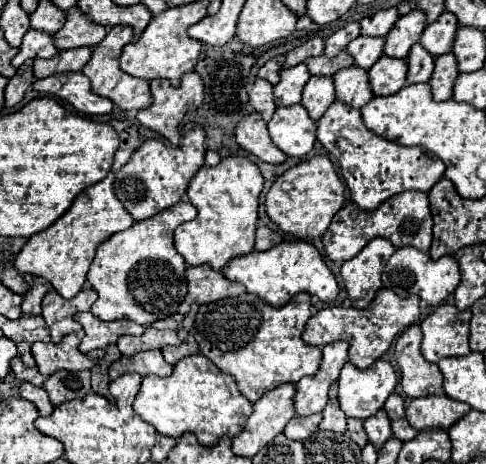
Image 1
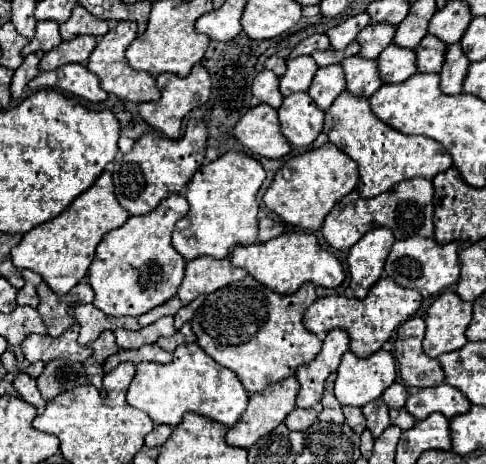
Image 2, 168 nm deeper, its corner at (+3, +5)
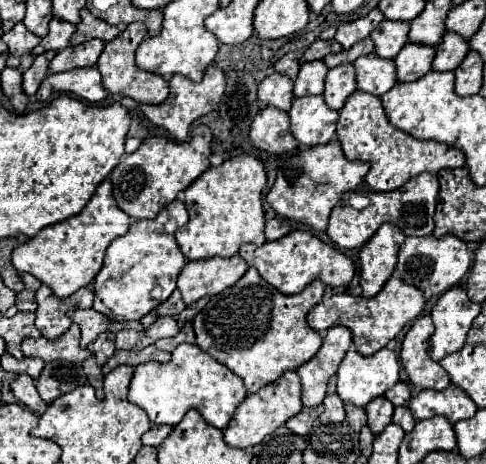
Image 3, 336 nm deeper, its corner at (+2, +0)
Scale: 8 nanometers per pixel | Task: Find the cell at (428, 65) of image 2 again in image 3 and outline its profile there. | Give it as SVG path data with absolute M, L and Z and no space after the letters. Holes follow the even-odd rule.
M450 31L444 33L440 45L436 45L432 71L454 71L462 63L462 57L466 57L468 49L470 47L466 45L466 41L462 41L462 37Z

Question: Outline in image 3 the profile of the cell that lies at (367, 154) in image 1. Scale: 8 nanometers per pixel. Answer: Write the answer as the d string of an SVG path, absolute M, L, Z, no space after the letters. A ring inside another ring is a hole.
M354 91L344 107L338 111L336 123L336 137L342 145L346 159L350 161L364 161L370 163L370 171L366 175L366 183L372 191L394 191L402 187L406 181L420 173L438 173L440 169L456 169L464 167L464 153L436 141L422 141L414 139L408 133L392 127L384 115L380 97L370 93Z

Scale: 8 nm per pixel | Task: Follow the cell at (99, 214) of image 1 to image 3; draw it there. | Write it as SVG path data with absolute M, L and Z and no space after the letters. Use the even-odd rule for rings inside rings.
M104 179L78 215L44 227L28 243L16 247L12 251L12 263L20 273L32 273L36 279L46 283L54 295L68 297L80 287L86 287L96 277L102 267L106 247L112 239L124 235L128 227L130 217L116 205L110 179Z

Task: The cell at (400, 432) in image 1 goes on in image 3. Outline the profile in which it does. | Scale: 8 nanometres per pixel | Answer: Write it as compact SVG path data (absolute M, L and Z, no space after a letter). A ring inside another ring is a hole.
M396 407L394 409L394 423L400 425L406 433L410 433L414 429L414 425L416 425L416 421L414 421L414 417L412 417L408 407Z

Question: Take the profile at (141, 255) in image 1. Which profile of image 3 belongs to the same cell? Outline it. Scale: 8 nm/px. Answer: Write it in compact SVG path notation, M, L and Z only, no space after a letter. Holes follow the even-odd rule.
M174 199L158 217L138 219L130 225L128 233L116 237L104 257L104 265L94 279L94 309L112 317L112 321L142 319L146 313L166 301L176 289L176 279L186 265L186 257L176 245L174 231L188 223L186 205Z

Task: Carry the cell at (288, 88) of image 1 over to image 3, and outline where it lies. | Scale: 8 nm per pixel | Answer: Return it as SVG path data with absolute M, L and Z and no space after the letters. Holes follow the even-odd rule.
M322 61L304 63L300 67L300 73L298 73L296 81L294 81L294 97L322 93L326 73L328 73L328 67L324 67Z

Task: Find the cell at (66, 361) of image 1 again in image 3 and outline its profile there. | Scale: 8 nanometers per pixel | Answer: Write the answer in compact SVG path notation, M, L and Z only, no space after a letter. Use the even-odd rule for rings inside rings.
M76 323L58 339L26 339L22 343L22 353L26 357L38 357L42 361L70 361L70 363L80 363L90 357L88 349L80 347L80 329Z

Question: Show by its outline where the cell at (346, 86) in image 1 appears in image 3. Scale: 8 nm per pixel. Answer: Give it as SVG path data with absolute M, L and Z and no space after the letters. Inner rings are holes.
M374 53L364 55L354 61L356 67L356 89L372 95L384 95L388 89L396 85L394 63L390 59L382 59Z

